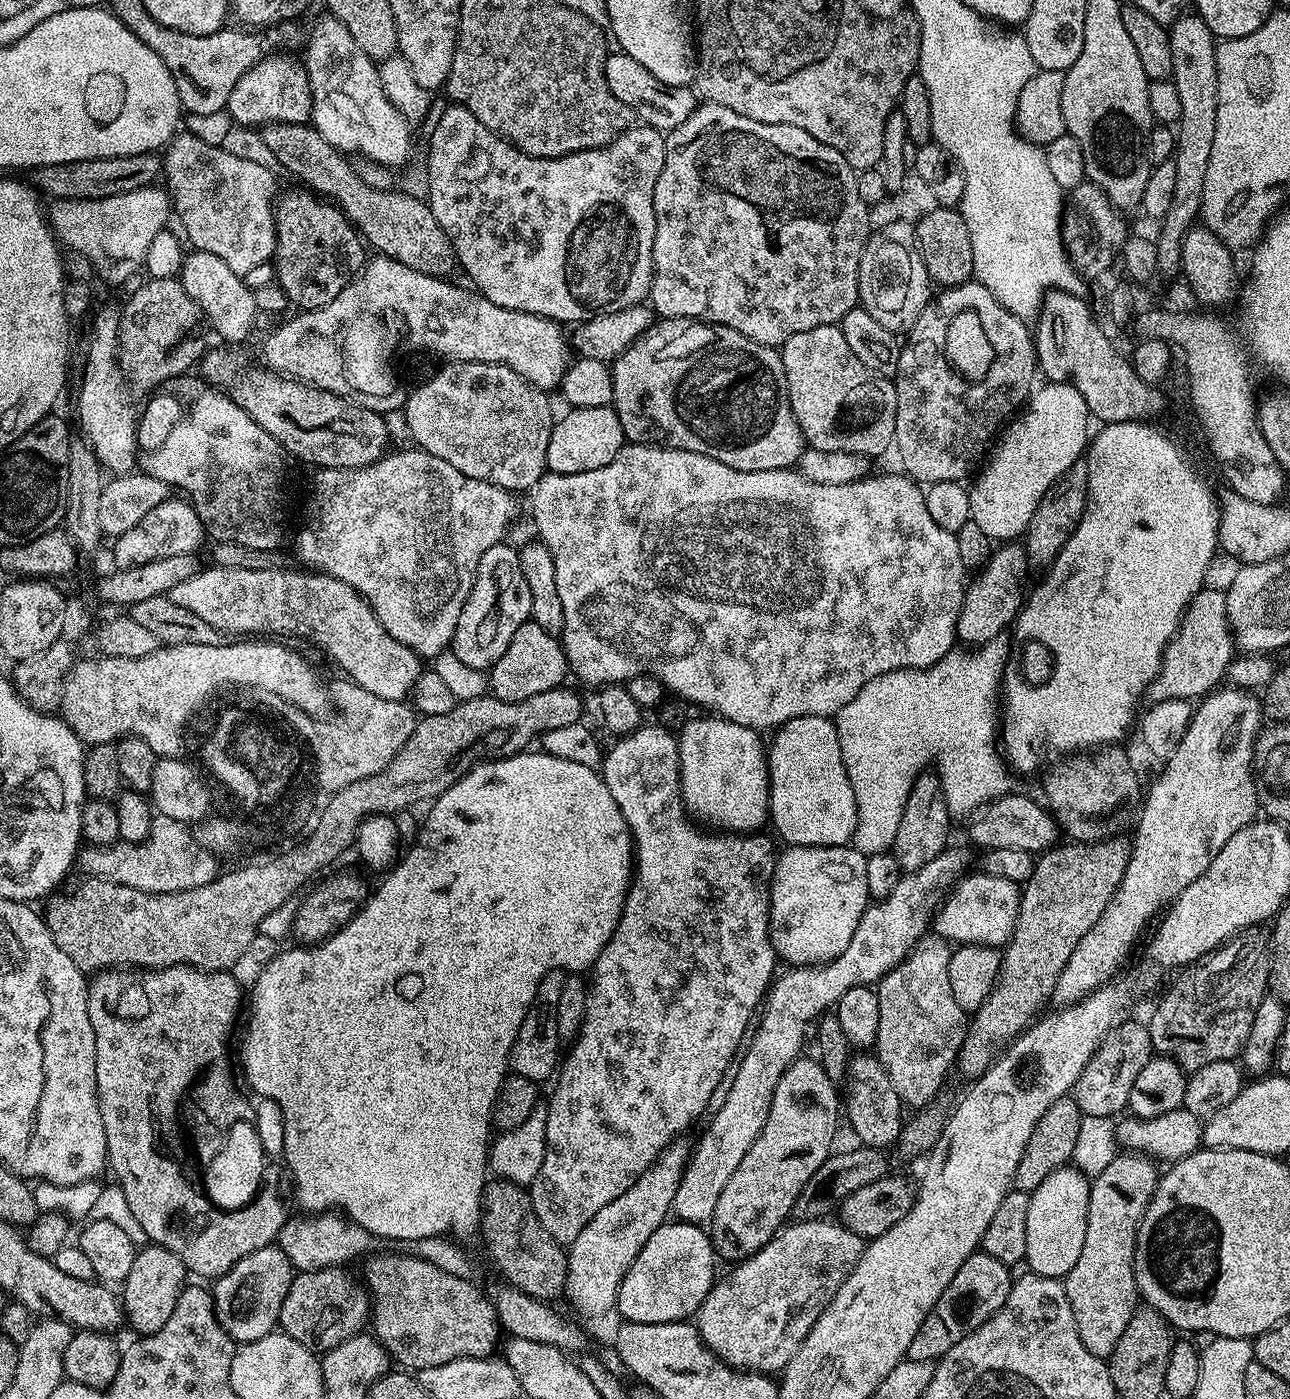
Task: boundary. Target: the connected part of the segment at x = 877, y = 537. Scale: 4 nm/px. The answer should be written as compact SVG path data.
M635 442L625 443L624 447L614 454L606 466L598 466L598 470L586 470L578 474L558 474L557 472L545 471L545 474L536 487L531 489L532 496L532 516L536 519L536 528L540 531L539 539L554 554L554 575L558 581L558 599L562 601L562 618L564 619L564 631L562 633L562 643L564 654L568 657L568 666L573 673L577 672L588 684L603 686L609 684L620 684L627 682L635 676L653 676L664 683L665 689L673 697L679 698L689 705L701 704L704 708L713 708L717 717L738 722L738 726L746 726L757 730L775 730L780 725L790 722L790 718L802 718L803 716L826 716L835 717L836 713L866 686L874 678L878 678L887 672L893 672L899 668L929 668L953 651L957 643L956 623L958 614L964 605L964 590L966 587L966 569L962 562L962 554L958 550L955 532L942 530L934 518L930 518L930 510L926 510L925 489L917 481L907 474L900 476L875 476L869 474L862 480L856 480L852 484L842 486L826 486L822 482L810 482L799 471L792 468L782 470L758 470L757 472L747 472L746 470L734 470L722 462L710 458L706 454L692 453L690 450L681 448L665 448L662 444L638 444Z

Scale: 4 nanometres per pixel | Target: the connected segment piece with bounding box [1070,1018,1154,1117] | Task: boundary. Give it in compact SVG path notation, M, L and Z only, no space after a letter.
M1125 1019L1123 1024L1109 1030L1072 1088L1070 1094L1083 1115L1115 1117L1116 1112L1127 1109L1134 1078L1138 1078L1142 1066L1154 1055L1147 1023L1139 1024L1132 1019Z

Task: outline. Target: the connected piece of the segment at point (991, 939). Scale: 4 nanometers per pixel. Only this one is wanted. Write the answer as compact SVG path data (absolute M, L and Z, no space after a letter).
M979 870L965 875L956 881L951 891L945 895L942 907L935 913L935 935L959 945L984 944L999 949L1007 944L1016 928L1021 891L1021 885L1005 876L990 876Z

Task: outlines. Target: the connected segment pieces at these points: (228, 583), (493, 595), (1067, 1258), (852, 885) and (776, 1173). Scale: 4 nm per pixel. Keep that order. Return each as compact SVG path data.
M208 566L205 572L204 569L198 570L195 575L186 578L186 582L178 582L178 586L174 586L174 590L170 590L167 597L170 602L198 614L198 618L208 622L221 634L233 632L233 637L236 638L254 638L259 634L271 634L276 638L301 636L302 639L317 644L344 671L341 673L362 686L362 690L370 690L370 694L378 694L378 698L404 700L420 677L421 657L402 646L402 642L390 638L382 622L378 622L378 618L373 614L372 607L354 589L346 586L346 582L333 576L313 574L308 570L288 571L285 567L274 570L246 570Z
M508 542L490 546L490 550L482 554L466 606L462 606L462 614L458 614L450 652L468 668L491 669L498 658L506 654L506 646L510 646L510 638L514 638L518 626L529 623L531 615L530 590L522 575L519 551L515 547L512 549Z
M1065 1166L1054 1171L1042 1182L1041 1186L1029 1195L1026 1216L1026 1250L1025 1263L1029 1271L1042 1277L1063 1279L1078 1262L1086 1236L1086 1218L1089 1216L1089 1179L1074 1166Z
M854 846L787 847L778 857L771 882L769 932L777 957L792 966L833 960L850 944L870 903L867 857Z
M804 1059L793 1060L782 1078L778 1078L778 1086L774 1086L770 1114L766 1114L760 1137L752 1143L750 1150L746 1150L742 1162L738 1162L738 1170L730 1174L730 1182L726 1182L722 1194L718 1194L718 1206L714 1206L710 1221L710 1235L712 1247L716 1249L717 1257L721 1261L747 1260L749 1256L762 1250L766 1242L773 1240L791 1217L792 1207L802 1188L834 1151L832 1143L836 1140L836 1123L840 1118L842 1120L842 1096L839 1091L836 1093L837 1081L831 1080L826 1070L822 1070L819 1059Z

